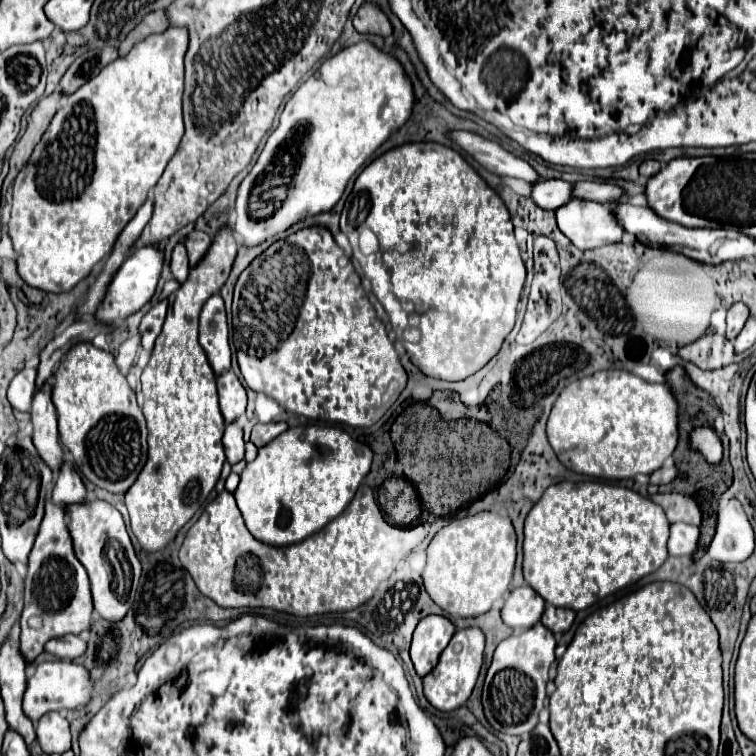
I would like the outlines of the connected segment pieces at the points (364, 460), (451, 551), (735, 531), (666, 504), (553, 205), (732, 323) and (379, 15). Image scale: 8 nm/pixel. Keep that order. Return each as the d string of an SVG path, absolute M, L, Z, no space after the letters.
M309 425L287 429L281 433L281 437L275 437L269 445L261 447L255 461L245 465L239 487L233 493L247 529L255 539L269 545L291 545L317 533L349 505L357 487L363 483L371 469L371 457L373 453L367 445L353 441L337 427Z
M491 511L453 519L437 531L427 547L427 565L423 571L423 585L429 597L449 615L477 617L491 609L503 597L513 577L517 557L517 537L509 517Z
M735 499L719 507L717 531L709 545L709 557L715 561L745 561L755 547L753 527Z
M657 493L651 497L657 505L663 507L663 511L667 513L669 523L689 523L689 525L699 525L701 523L701 511L697 507L697 503L691 497L679 495L679 493Z
M561 179L537 181L531 185L529 199L533 199L533 203L539 205L541 209L553 211L571 199L571 183L565 183Z
M735 303L731 309L729 309L729 313L727 313L727 337L731 339L731 341L735 341L735 337L739 335L739 331L743 329L743 325L745 325L745 321L749 319L749 309L747 309L747 305L743 305L743 303Z
M365 3L357 11L357 15L353 17L353 27L357 33L371 33L371 35L379 35L379 37L391 35L391 23L389 23L387 15L373 3Z

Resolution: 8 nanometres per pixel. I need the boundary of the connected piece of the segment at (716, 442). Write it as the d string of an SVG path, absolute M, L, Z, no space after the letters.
M701 425L691 429L689 447L697 451L707 463L717 465L723 459L723 443L713 425Z

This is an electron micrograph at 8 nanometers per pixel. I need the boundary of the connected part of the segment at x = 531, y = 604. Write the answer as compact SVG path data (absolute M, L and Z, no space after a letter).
M523 585L509 593L501 609L501 619L513 631L525 631L541 619L543 609L545 601L541 599L541 595L537 595L529 585Z

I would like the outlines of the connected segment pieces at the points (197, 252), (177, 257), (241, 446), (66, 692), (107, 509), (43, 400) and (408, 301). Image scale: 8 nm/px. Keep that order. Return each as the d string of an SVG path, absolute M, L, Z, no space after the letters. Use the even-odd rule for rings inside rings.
M193 231L193 233L189 233L189 235L183 239L183 243L185 243L187 251L189 251L189 261L191 261L191 265L195 265L195 263L205 255L205 251L209 249L211 237L209 237L207 233L203 233L203 231Z
M177 243L169 261L169 269L173 273L173 277L177 279L177 283L183 283L187 279L189 273L189 261L187 261L187 251L183 247L183 243Z
M237 423L226 425L223 434L223 448L225 457L231 465L239 463L245 457L245 441L243 441L243 429Z
M43 661L37 665L35 673L27 679L27 689L23 697L23 711L25 715L37 723L41 715L49 711L61 711L61 709L77 709L89 703L93 683L89 679L89 671L81 669L81 665L75 665L73 661Z
M83 501L81 505L65 505L65 517L69 521L69 535L73 539L75 557L87 569L91 579L91 595L95 611L107 621L119 621L133 605L141 563L133 551L121 513L107 501Z
M49 379L45 383L45 389L41 389L41 393L35 393L33 409L31 409L31 423L33 423L33 443L39 455L53 469L53 473L57 473L59 465L63 463L63 449L59 445L57 411L51 401L51 391L53 391L51 383L53 381Z
M407 143L407 145L395 147L387 153L383 153L381 157L377 157L373 163L369 163L361 171L361 175L355 181L355 187L353 187L349 201L347 201L343 215L341 215L341 231L349 237L349 243L353 247L353 255L359 259L363 275L371 281L373 295L383 305L385 313L389 315L389 323L391 323L393 331L397 333L397 339L403 341L403 331L409 325L415 325L421 331L421 339L417 343L405 341L407 355L409 355L411 363L415 363L415 367L421 369L421 373L425 373L427 377L433 377L433 379L441 379L441 381L463 381L469 375L483 369L499 353L505 337L511 333L511 329L515 325L517 303L519 303L521 289L525 283L525 263L519 255L519 247L517 247L517 241L513 237L513 225L511 225L505 203L501 201L501 197L497 193L493 193L493 189L487 187L487 183L465 163L465 159L457 151L453 151L445 145L439 145L439 143ZM359 227L369 227L379 237L383 249L373 253L373 255L363 255L357 247Z

